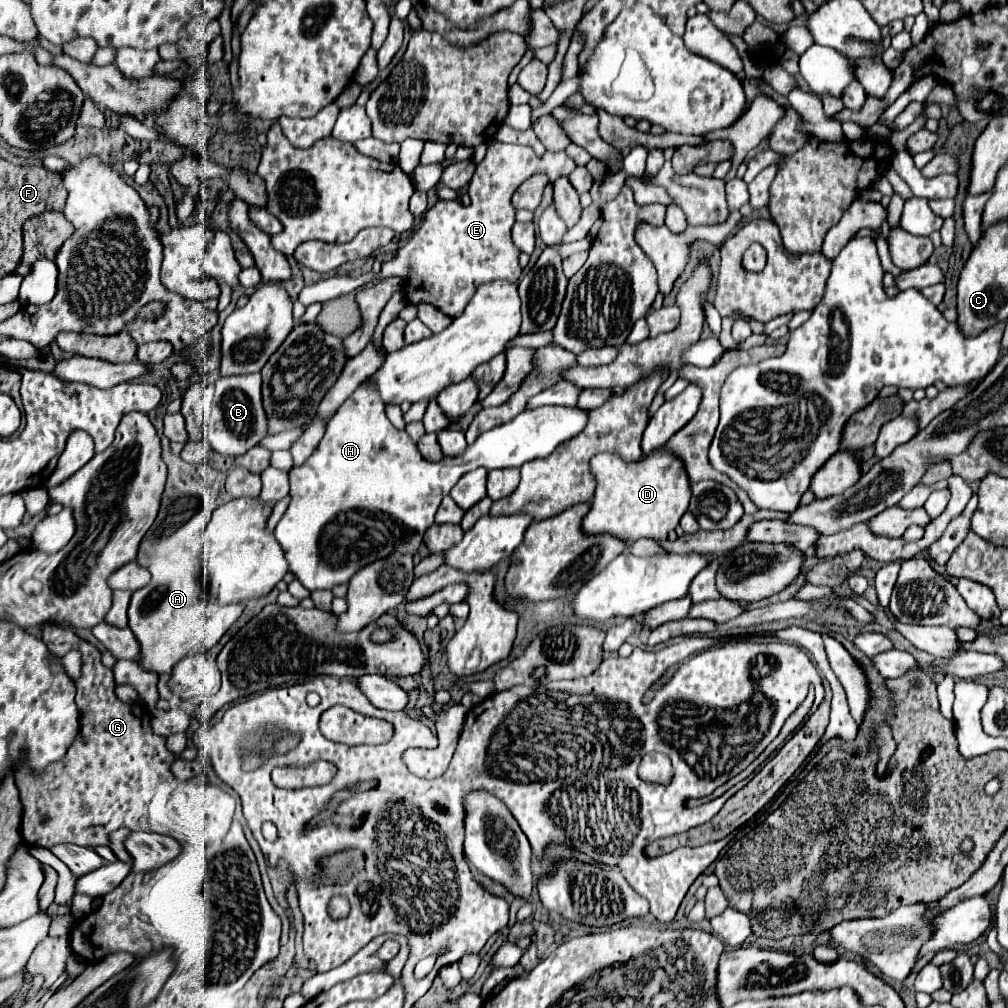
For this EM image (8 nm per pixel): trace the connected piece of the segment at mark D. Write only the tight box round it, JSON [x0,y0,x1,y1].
[582,452,690,546]

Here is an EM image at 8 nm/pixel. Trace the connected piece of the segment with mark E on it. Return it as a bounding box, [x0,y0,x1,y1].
[378,138,576,318]

